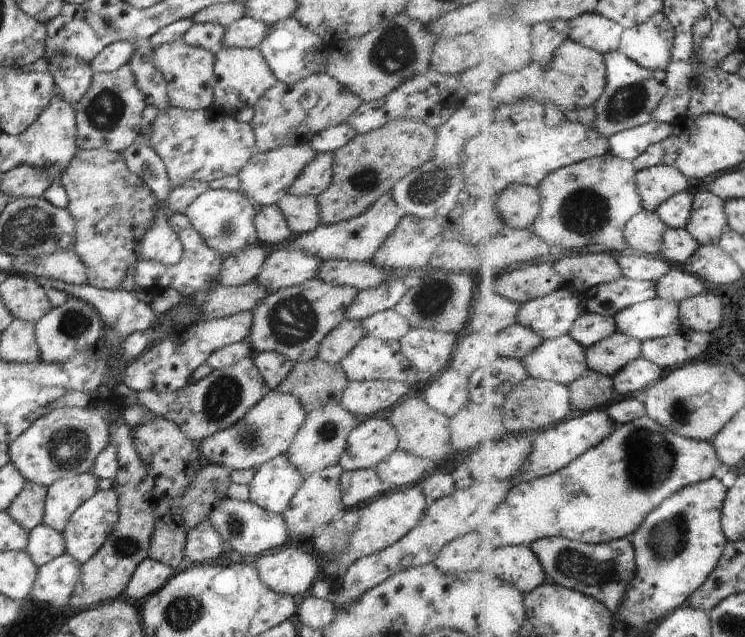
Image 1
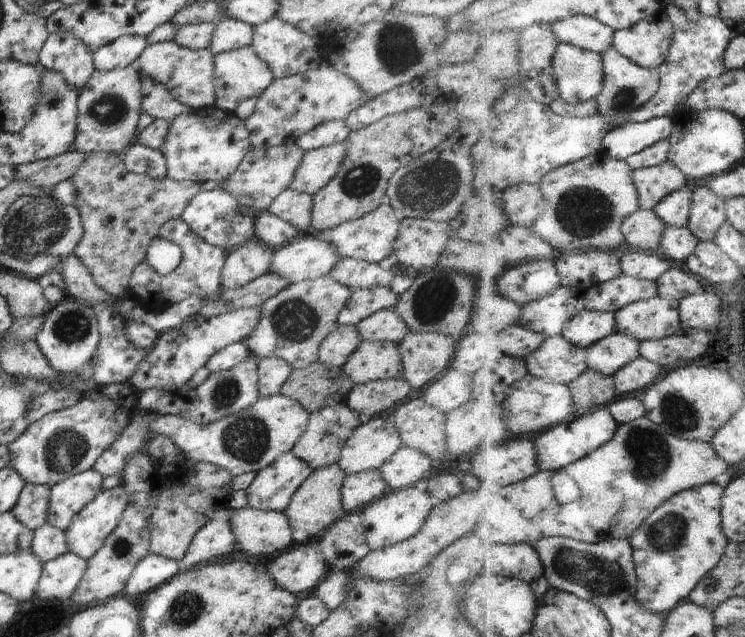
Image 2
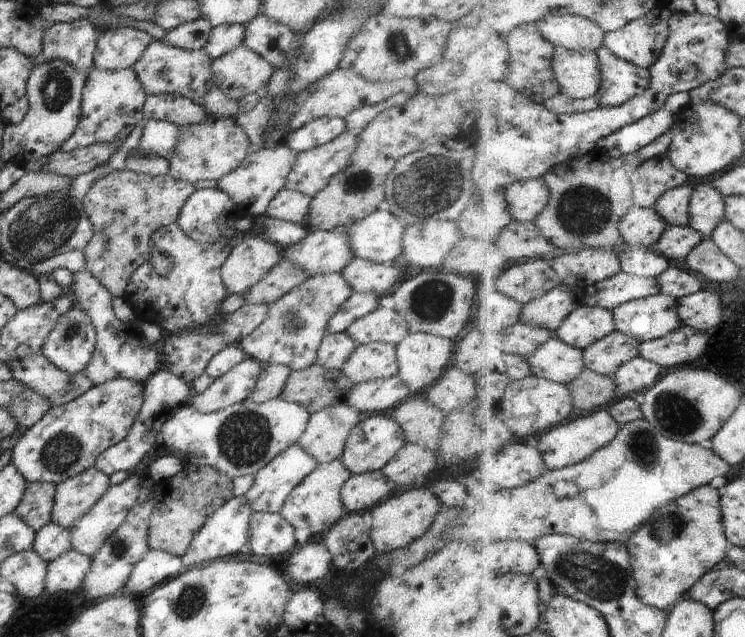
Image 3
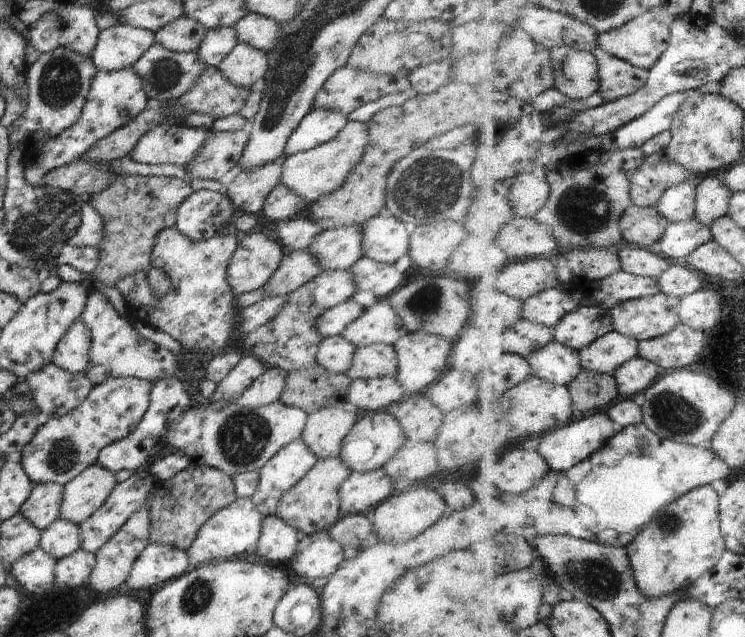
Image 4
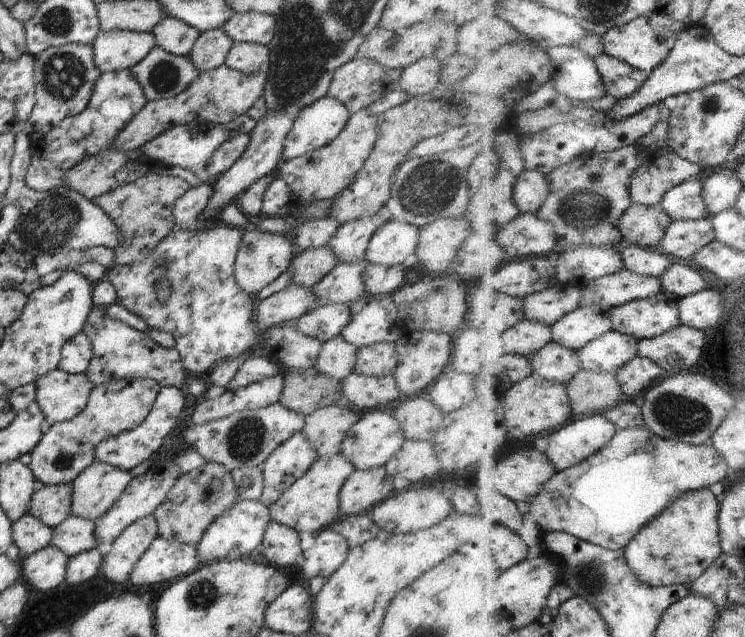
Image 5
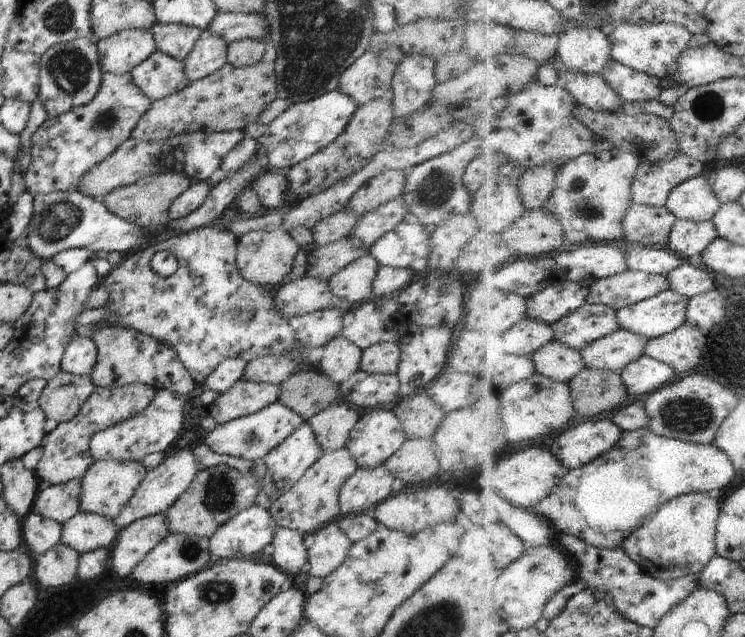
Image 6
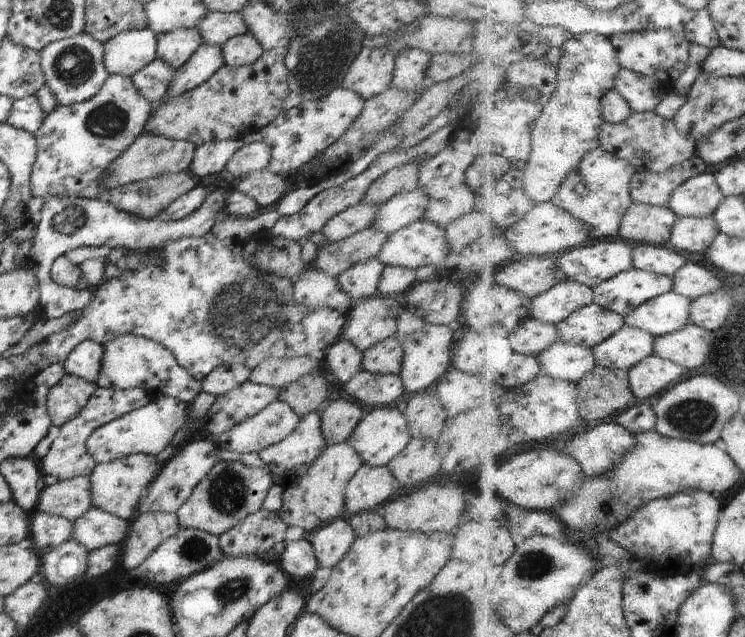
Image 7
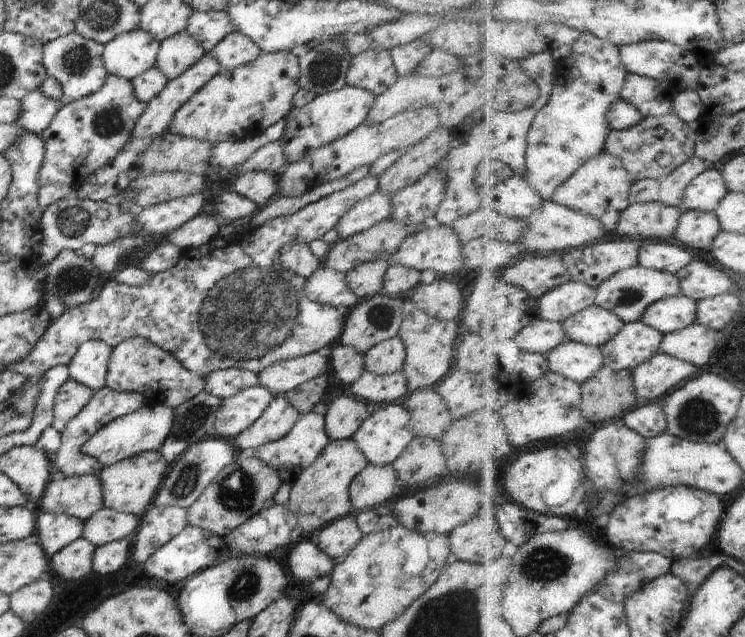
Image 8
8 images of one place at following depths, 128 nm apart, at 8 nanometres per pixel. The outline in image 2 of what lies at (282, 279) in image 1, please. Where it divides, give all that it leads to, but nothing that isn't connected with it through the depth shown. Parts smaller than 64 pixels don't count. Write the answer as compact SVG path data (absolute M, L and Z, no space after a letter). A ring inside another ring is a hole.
M310 231L273 251L269 272L291 285L328 275L340 259L333 244L325 243Z

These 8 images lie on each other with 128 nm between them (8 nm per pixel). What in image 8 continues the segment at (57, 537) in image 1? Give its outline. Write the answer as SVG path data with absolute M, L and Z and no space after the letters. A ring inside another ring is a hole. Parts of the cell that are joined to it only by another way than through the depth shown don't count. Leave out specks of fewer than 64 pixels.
M102 507L84 523L81 537L94 548L101 547L112 541L131 539L138 523L139 518L134 515Z

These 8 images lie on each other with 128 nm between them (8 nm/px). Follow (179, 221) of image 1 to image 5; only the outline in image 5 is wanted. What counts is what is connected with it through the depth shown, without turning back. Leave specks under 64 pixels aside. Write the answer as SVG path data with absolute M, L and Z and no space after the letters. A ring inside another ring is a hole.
M220 222L215 223L211 229L196 232L176 227L143 261L131 265L115 264L106 270L105 280L115 288L120 299L119 304L132 314L140 316L149 326L149 330L170 332L176 341L174 348L179 352L182 366L192 376L207 377L213 366L248 352L260 343L259 336L266 329L257 323L253 313L257 300L253 295L244 292L234 278L235 258L243 233L244 230ZM160 257L165 260L162 266L156 263ZM160 278L168 278L172 286L167 304L160 304L154 293L155 282Z

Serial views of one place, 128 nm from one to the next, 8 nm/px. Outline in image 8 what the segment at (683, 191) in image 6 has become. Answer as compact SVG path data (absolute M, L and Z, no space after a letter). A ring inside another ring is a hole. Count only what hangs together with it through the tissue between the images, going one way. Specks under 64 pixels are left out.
M710 166L688 187L680 207L685 211L718 211L729 192L724 173Z

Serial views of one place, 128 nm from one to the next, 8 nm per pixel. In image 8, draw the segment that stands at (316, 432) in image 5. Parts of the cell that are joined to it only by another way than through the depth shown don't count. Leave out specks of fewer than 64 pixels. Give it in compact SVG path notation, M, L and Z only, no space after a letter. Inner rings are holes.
M340 396L330 404L325 414L325 427L331 440L350 439L368 418L368 406L358 397Z

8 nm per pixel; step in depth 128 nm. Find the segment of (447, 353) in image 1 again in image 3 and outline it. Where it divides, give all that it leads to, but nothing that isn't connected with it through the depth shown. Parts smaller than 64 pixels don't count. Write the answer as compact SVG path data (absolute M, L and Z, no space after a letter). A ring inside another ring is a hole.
M408 333L395 347L397 374L408 386L412 395L424 392L440 378L448 367L450 352L456 342L430 333Z

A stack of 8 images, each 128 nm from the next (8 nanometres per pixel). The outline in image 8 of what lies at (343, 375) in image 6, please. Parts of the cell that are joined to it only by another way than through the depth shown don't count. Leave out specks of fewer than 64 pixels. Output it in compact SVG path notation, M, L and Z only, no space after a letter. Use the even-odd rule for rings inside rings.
M334 344L329 348L330 368L344 384L352 384L365 371L364 354L355 348Z

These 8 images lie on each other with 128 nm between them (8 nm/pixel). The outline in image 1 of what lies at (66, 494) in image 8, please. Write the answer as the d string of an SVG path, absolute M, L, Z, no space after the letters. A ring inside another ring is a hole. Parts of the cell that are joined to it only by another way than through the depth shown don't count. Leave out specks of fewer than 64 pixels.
M26 481L20 494L7 508L8 514L24 530L30 532L43 523L46 495L47 487L32 481Z

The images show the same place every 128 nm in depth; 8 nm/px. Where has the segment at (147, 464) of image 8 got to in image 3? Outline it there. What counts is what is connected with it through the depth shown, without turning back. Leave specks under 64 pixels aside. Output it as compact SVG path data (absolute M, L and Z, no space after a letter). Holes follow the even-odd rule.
M95 466L56 485L51 521L69 529L108 490L109 476Z

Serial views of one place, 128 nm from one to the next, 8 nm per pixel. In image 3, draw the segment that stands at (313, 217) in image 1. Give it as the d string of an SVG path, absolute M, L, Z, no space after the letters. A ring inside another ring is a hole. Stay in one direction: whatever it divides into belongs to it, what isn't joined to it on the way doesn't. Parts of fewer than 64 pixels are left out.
M284 188L270 201L267 216L283 221L300 223L309 213L311 198L292 189Z

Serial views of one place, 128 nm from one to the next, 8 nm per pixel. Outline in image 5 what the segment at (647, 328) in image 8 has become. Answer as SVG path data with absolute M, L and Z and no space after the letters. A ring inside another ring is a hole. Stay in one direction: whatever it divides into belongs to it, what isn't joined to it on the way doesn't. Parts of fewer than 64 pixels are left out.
M614 330L607 332L580 351L582 368L616 374L639 355L640 343L637 336Z

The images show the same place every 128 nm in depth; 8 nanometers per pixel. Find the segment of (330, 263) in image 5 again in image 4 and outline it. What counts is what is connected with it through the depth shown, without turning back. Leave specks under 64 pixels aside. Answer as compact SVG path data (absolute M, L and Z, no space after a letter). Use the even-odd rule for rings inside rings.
M289 250L262 288L266 297L288 296L322 271L320 263L307 250Z

